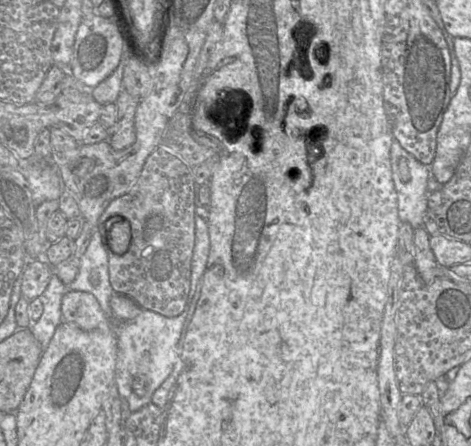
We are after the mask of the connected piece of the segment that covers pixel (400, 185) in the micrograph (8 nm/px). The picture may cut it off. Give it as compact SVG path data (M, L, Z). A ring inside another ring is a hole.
M394 138L390 149L392 178L398 197L398 215L402 223L409 223L414 229L423 227L428 208L427 182L431 175L430 166L420 163Z

